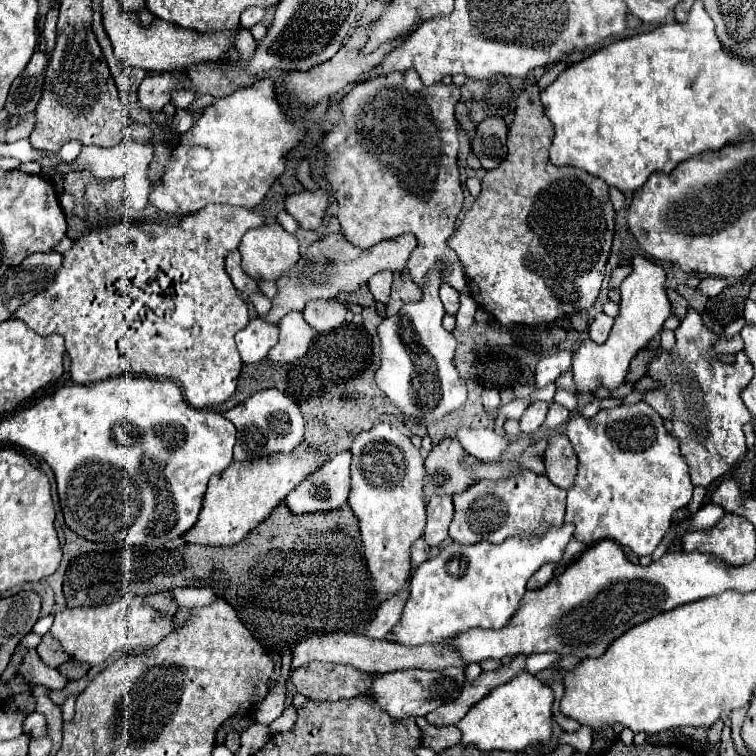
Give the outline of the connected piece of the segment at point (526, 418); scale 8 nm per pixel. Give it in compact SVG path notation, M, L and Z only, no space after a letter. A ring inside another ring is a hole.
M544 401L530 403L528 409L524 411L524 415L520 417L520 429L522 429L522 433L534 435L540 429L540 425L544 423L546 413L548 413L548 403L544 403Z

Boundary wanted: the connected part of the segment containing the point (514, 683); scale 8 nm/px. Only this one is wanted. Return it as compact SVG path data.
M530 673L516 675L504 685L494 687L482 701L474 703L470 711L456 723L462 733L462 745L476 745L480 751L524 751L534 743L548 743L552 729L552 701L554 693L548 685Z

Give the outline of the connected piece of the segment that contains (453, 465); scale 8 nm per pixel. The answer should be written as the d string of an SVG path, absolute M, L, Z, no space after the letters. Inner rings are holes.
M444 439L438 445L432 447L432 451L426 457L426 479L424 479L424 501L428 501L432 495L454 495L454 493L462 493L464 489L468 489L476 479L500 479L500 477L510 477L512 471L502 467L500 463L480 463L474 469L466 469L462 465L462 447L456 439Z

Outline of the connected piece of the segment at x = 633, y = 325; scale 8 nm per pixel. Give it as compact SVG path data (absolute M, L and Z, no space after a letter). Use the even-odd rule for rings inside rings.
M638 253L634 255L632 273L622 281L620 287L622 301L612 333L604 343L594 343L592 339L584 339L578 351L574 353L572 369L574 369L574 381L578 391L594 393L600 385L604 385L606 389L616 389L624 383L628 365L634 359L634 355L640 349L644 349L654 339L656 333L662 331L664 321L672 315L664 281L666 281L666 271L658 263L648 261Z

